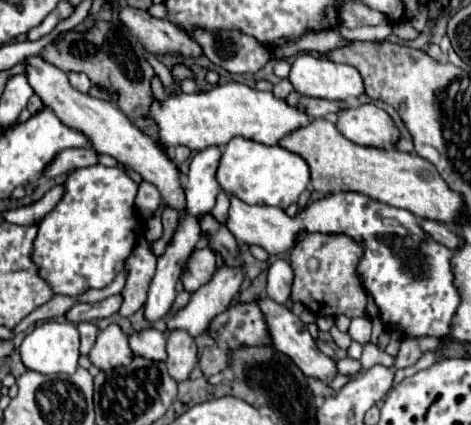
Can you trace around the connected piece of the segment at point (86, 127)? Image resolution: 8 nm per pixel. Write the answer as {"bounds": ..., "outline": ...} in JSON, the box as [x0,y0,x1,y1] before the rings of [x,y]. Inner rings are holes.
{"bounds":[22,55,184,211],"outline":[[[30,55],[22,63],[26,69],[24,75],[30,87],[34,89],[34,93],[40,95],[42,103],[50,107],[56,113],[56,117],[64,121],[64,125],[76,129],[78,133],[84,133],[98,153],[106,153],[114,157],[118,163],[140,173],[144,181],[156,185],[166,205],[178,211],[184,209],[184,189],[180,183],[176,163],[148,135],[144,135],[136,125],[132,125],[132,121],[114,103],[76,91],[68,83],[68,75],[62,69],[56,69],[56,65],[48,65],[48,61],[44,61],[40,55]]]}

